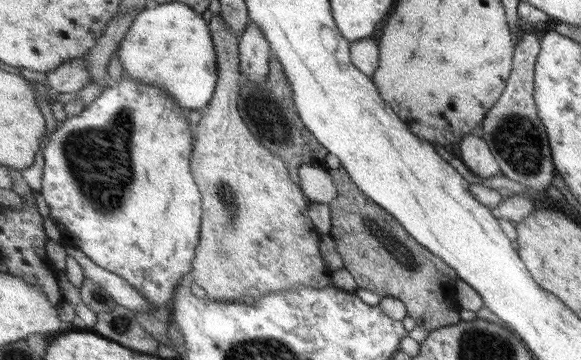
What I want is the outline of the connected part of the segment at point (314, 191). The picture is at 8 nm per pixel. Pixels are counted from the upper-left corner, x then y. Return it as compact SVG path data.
M300 166L299 186L308 201L329 205L337 198L337 189L329 171L318 166Z

